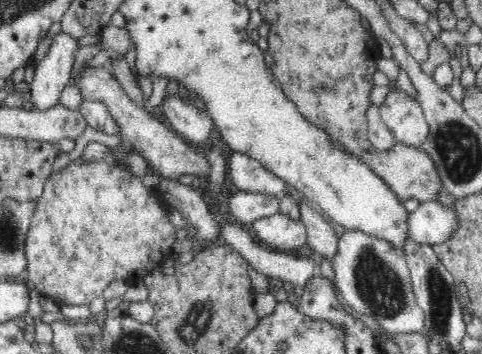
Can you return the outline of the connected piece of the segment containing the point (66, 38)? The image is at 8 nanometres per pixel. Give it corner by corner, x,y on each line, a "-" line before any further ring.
62,30
53,36
47,56
37,63
30,84
31,102
37,110
60,104
60,96
71,78
71,68
79,48
74,36

